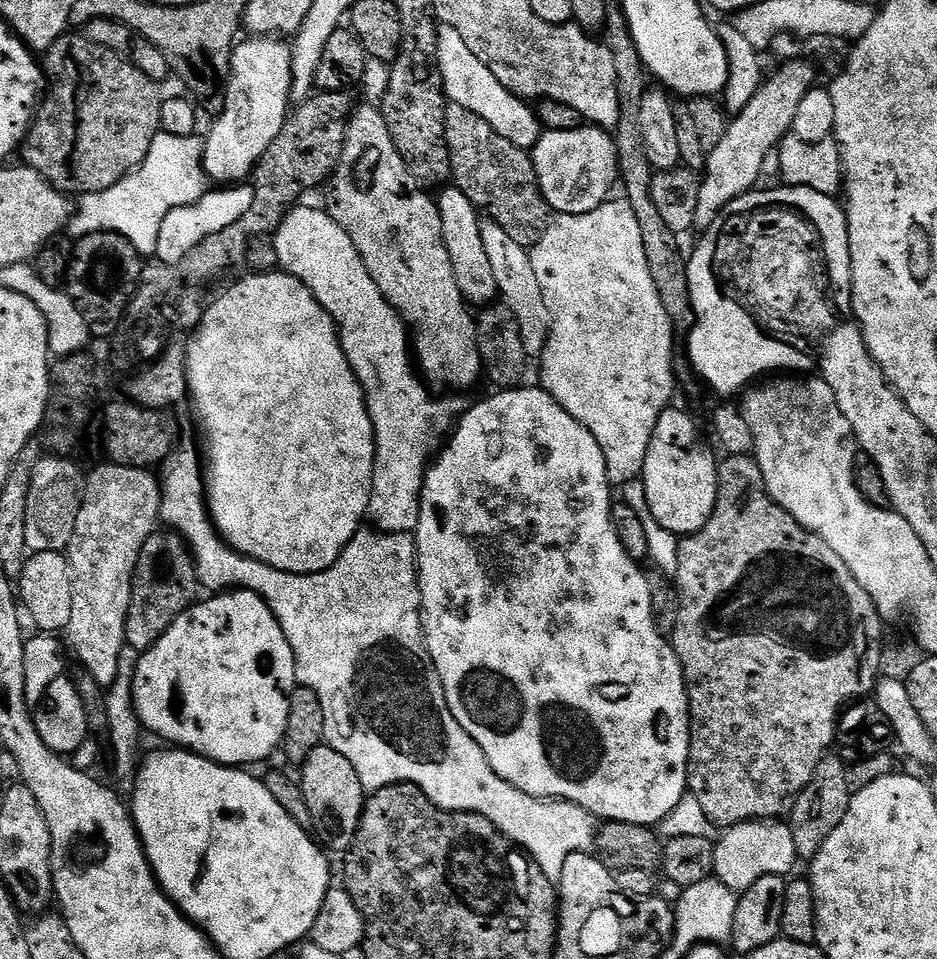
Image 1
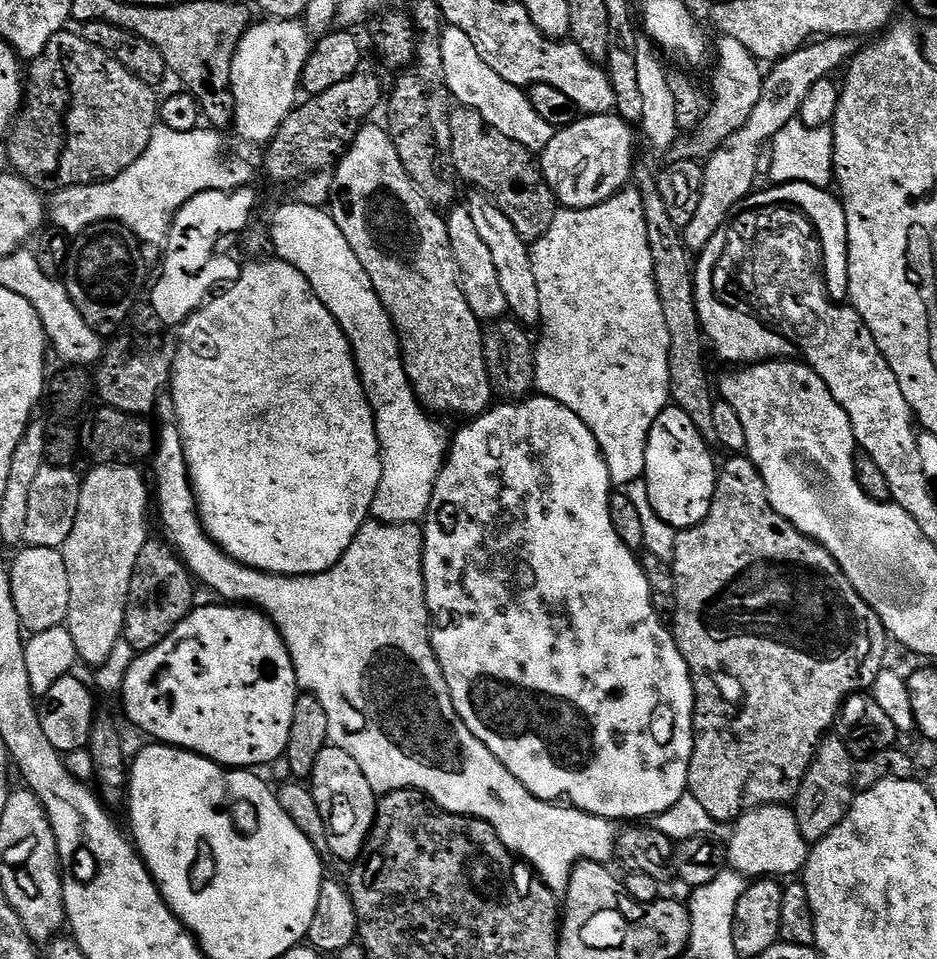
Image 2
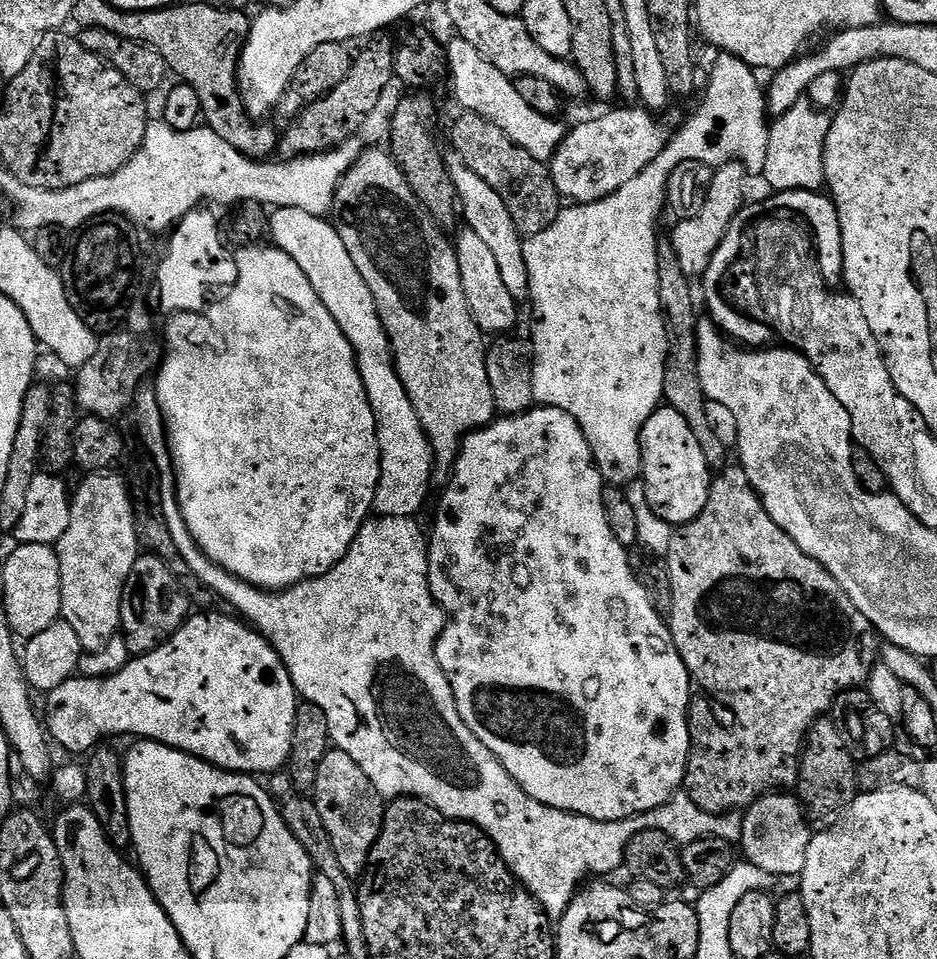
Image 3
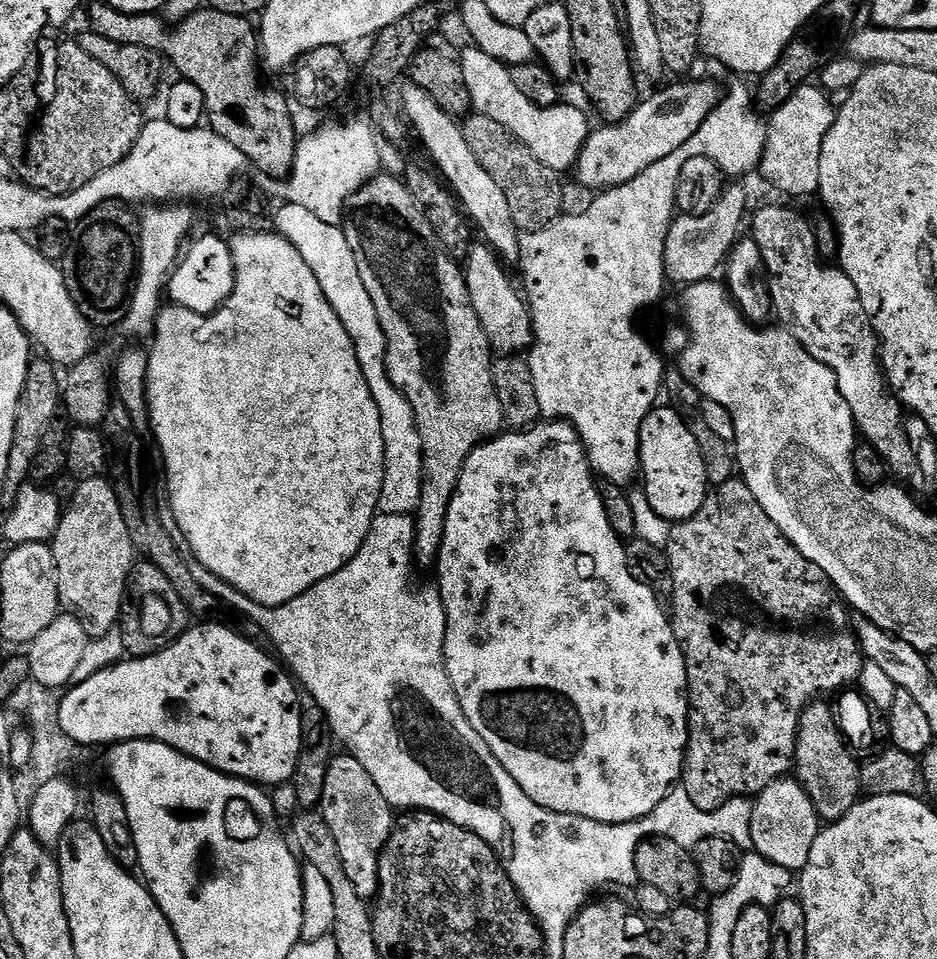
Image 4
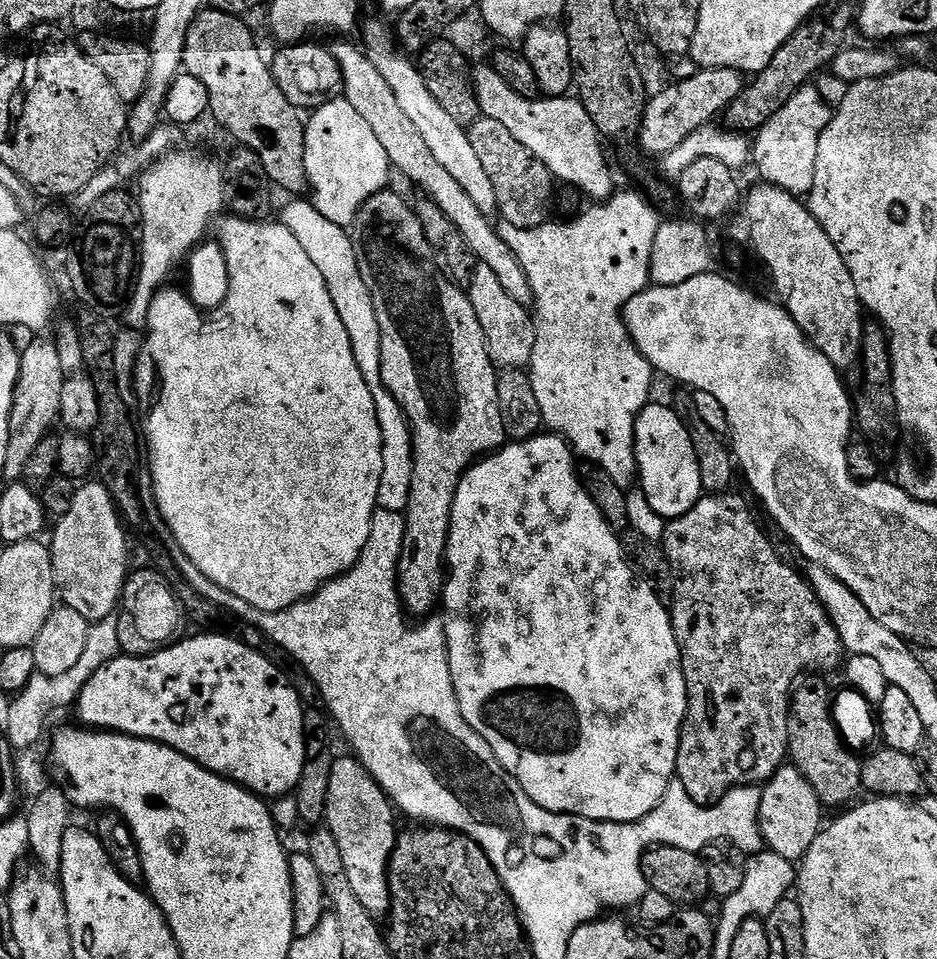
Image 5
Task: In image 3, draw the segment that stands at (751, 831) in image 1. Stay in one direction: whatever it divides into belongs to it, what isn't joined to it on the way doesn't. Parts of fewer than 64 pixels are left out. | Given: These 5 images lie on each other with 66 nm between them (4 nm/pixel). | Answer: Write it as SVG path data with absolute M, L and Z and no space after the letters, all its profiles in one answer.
M787 791L770 792L760 800L749 804L742 816L738 843L744 851L743 859L760 866L777 878L799 877L806 866L806 850L814 835L804 814L804 805Z

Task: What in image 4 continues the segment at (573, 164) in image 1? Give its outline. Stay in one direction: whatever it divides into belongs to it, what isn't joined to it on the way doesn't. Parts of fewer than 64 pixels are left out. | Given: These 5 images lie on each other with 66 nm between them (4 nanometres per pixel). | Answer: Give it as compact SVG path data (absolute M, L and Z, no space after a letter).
M685 79L685 84L672 84L661 92L653 94L649 100L641 99L636 109L617 124L605 123L604 128L589 131L588 140L580 148L574 175L584 188L607 190L638 178L642 170L662 162L674 150L686 146L698 132L698 126L710 118L710 114L720 105L722 88L712 80Z

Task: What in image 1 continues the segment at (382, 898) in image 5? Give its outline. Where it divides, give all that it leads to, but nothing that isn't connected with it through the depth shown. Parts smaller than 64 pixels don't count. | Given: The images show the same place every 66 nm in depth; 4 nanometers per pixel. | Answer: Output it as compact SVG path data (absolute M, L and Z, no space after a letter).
M321 746L314 750L314 754L310 754L310 758L306 758L299 772L300 793L304 796L306 806L312 815L312 824L314 832L316 828L315 835L319 843L329 853L347 853L348 847L358 834L358 822L364 813L366 799L362 782L358 782L358 770L354 770L354 766L350 766L350 762L347 758L342 758L338 750Z

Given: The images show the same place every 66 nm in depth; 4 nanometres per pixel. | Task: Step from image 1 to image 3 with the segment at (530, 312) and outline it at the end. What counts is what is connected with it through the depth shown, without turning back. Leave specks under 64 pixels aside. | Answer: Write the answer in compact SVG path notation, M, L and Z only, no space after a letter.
M454 150L445 155L444 164L450 170L450 179L454 181L454 190L458 190L463 223L470 230L474 230L474 234L479 234L484 245L494 254L506 290L510 290L510 294L517 302L527 301L530 274L526 270L525 237L521 236L519 230L515 228L506 203L502 200L502 194L498 194L498 190L494 190L494 186L490 186L490 182L478 178L478 174L474 174L474 170L470 170L470 166L466 166L466 162L462 162L462 158Z

